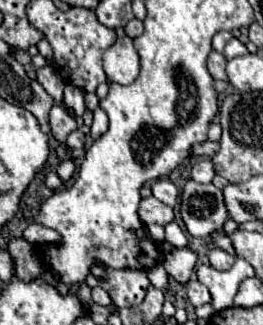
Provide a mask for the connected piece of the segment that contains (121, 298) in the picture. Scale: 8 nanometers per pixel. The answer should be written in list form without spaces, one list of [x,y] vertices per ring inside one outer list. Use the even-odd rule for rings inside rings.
[[[103,265],[102,267],[107,274],[103,288],[109,292],[117,308],[139,306],[145,300],[145,290],[151,282],[143,270],[115,270]]]

